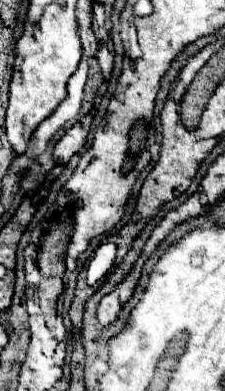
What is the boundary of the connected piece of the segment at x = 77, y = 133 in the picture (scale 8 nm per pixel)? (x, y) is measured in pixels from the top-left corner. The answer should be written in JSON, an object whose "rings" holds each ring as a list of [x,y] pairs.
{"rings":[[[78,122],[64,134],[62,140],[58,140],[54,154],[76,154],[86,144],[86,138],[88,138],[88,130]]]}

